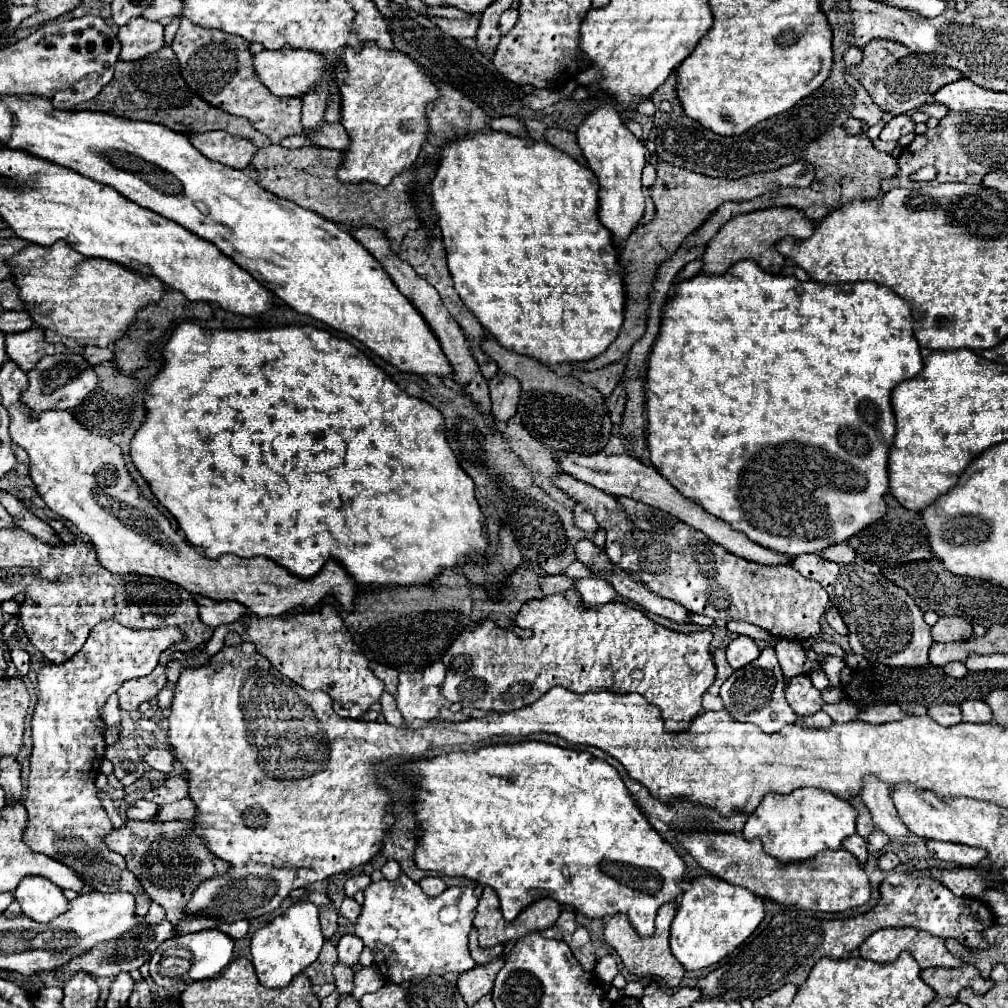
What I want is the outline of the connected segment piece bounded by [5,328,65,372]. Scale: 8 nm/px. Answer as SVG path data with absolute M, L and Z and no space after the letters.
M31 328L25 332L11 332L5 336L5 346L7 346L7 356L13 362L17 362L17 366L23 368L25 372L33 370L43 356L65 352L63 344L49 344L45 340L43 328Z

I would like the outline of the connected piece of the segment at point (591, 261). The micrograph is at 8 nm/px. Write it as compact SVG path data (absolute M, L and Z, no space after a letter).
M489 132L489 134L475 134L475 138L463 138L453 142L449 148L441 152L439 168L435 178L431 180L431 202L439 216L439 230L447 250L447 266L455 284L459 298L465 306L473 312L479 324L499 340L501 346L537 358L547 366L565 364L565 362L587 362L595 356L603 354L607 346L617 338L623 326L623 312L625 312L625 290L623 290L623 270L619 262L619 252L613 246L613 234L599 222L599 182L595 174L573 160L569 154L553 148L547 142L535 142L531 138L519 138L505 132Z

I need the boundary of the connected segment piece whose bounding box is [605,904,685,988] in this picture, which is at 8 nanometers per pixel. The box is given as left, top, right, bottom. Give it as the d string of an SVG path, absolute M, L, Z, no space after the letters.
M663 904L657 912L657 928L655 934L651 938L639 938L637 932L633 930L633 926L629 924L627 916L619 916L615 914L607 924L605 924L605 940L609 946L613 946L617 950L617 954L621 956L625 968L635 974L635 976L659 976L661 980L665 980L665 984L669 988L677 988L681 984L681 978L685 974L685 968L675 960L675 956L669 950L669 928L671 928L671 920L675 916L675 904Z

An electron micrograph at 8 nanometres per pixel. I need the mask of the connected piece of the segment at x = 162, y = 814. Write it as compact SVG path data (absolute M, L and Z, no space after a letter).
M183 798L183 800L177 800L173 804L161 806L157 820L161 820L161 822L165 822L165 820L193 820L195 816L197 816L195 802L189 798Z

